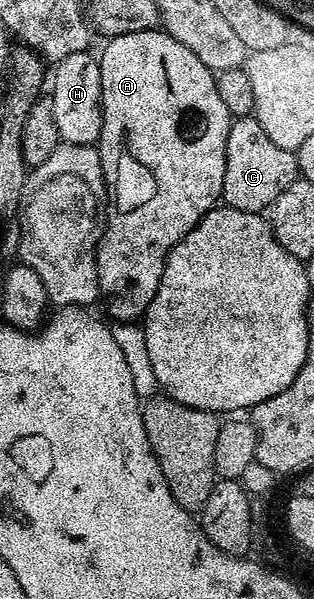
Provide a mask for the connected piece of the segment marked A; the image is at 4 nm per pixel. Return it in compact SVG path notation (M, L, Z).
M163 30L150 32L131 32L121 36L113 36L107 41L104 53L99 53L98 59L101 68L101 134L98 141L98 151L102 170L104 171L104 183L107 195L112 196L112 209L107 209L106 219L102 224L102 231L98 236L96 245L96 269L98 270L98 282L102 304L108 307L108 312L116 322L136 322L143 317L144 312L150 306L154 294L160 285L162 270L170 250L194 226L206 213L217 207L218 201L224 195L224 175L226 174L226 138L234 119L226 110L222 98L218 95L216 78L211 68L198 59L194 50L186 50L178 38L171 36Z

